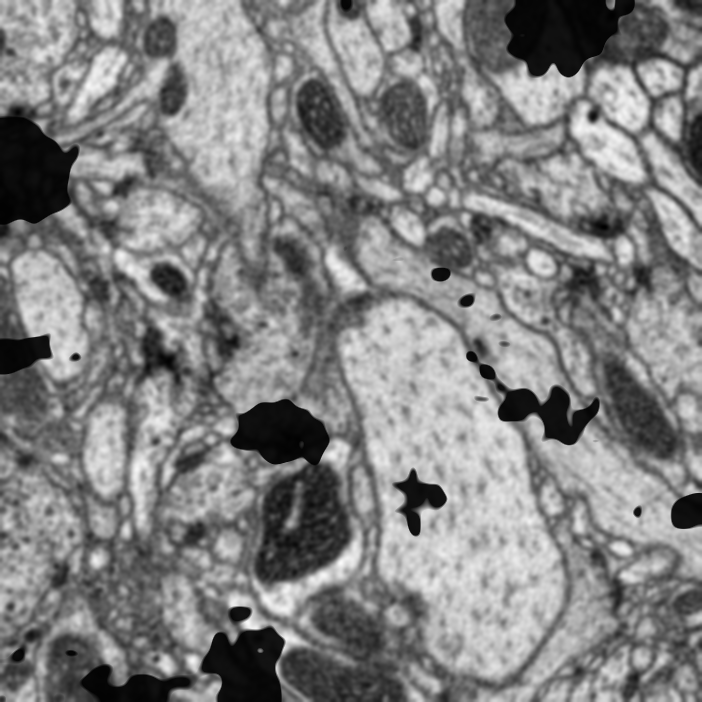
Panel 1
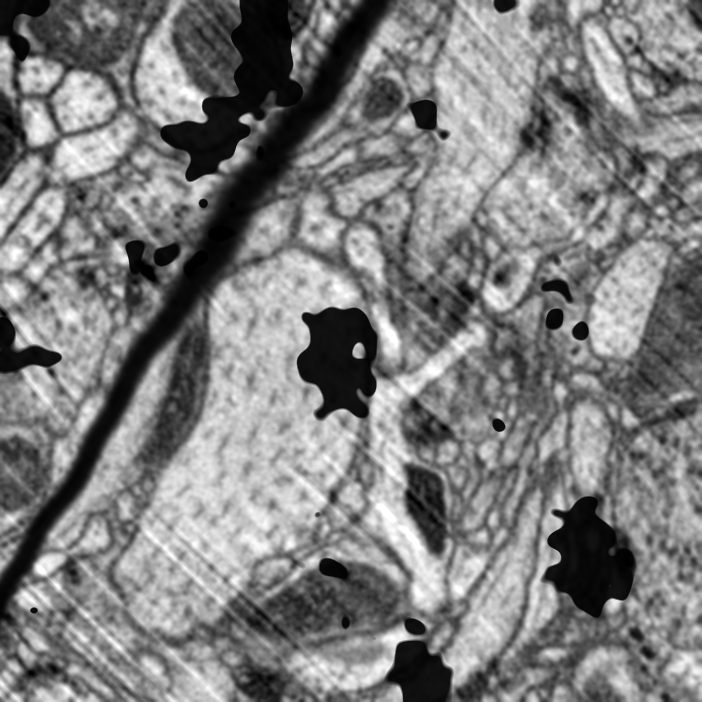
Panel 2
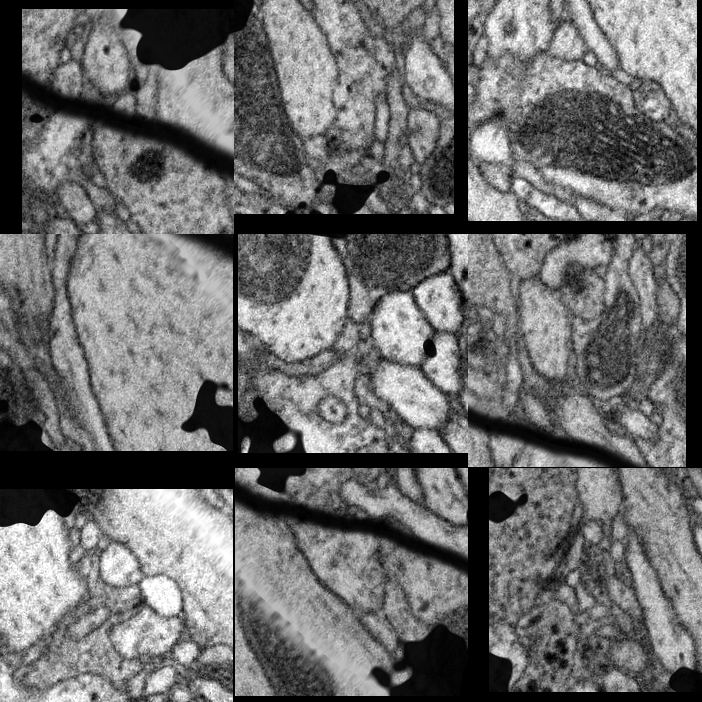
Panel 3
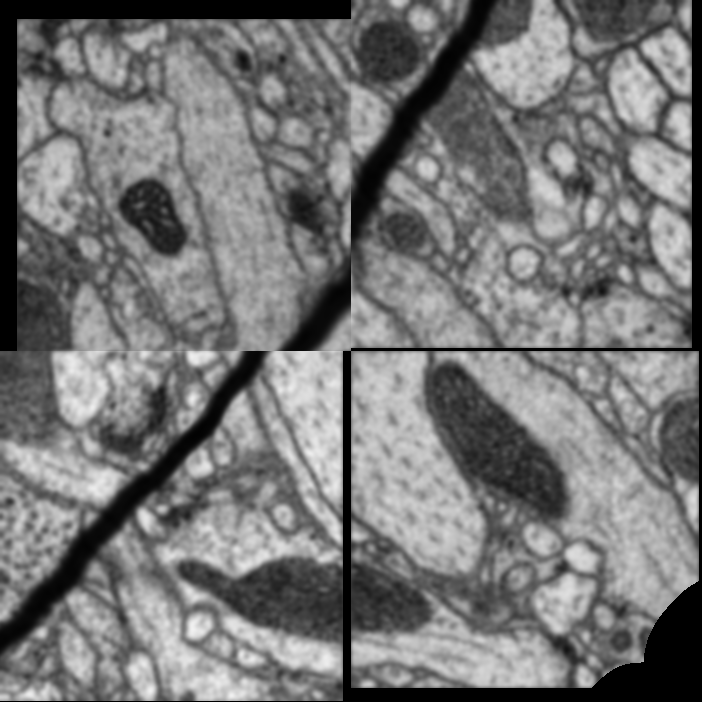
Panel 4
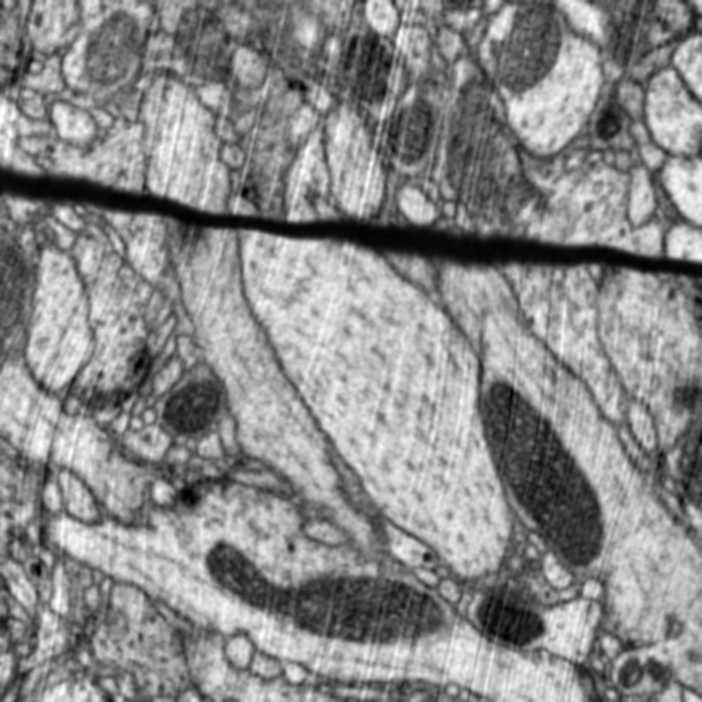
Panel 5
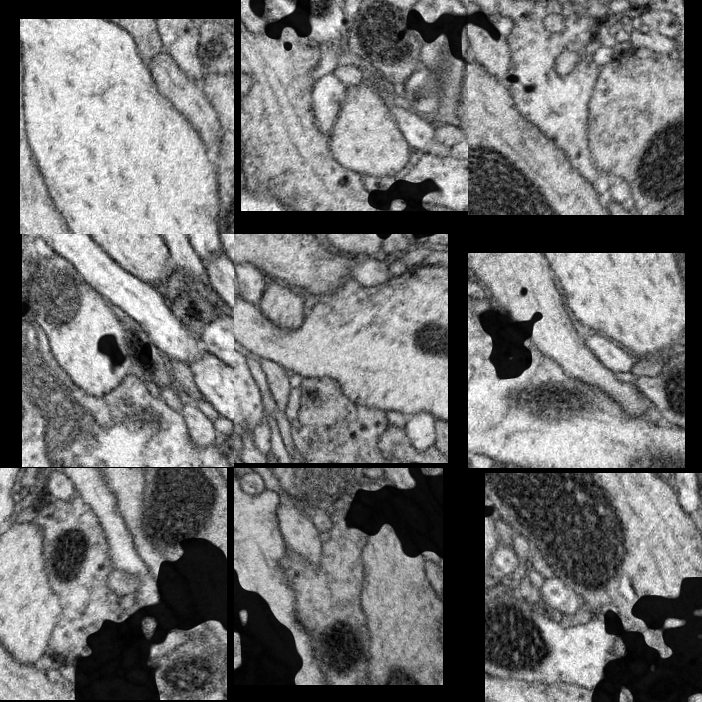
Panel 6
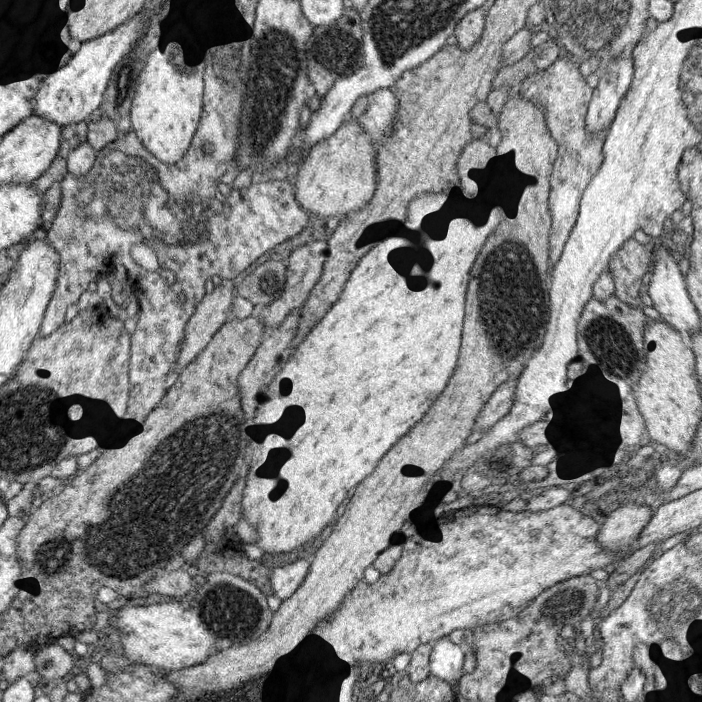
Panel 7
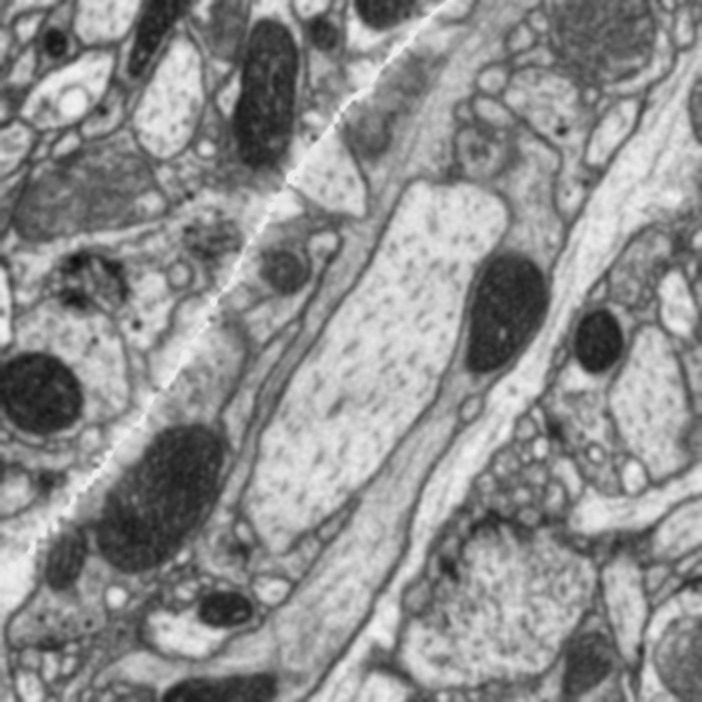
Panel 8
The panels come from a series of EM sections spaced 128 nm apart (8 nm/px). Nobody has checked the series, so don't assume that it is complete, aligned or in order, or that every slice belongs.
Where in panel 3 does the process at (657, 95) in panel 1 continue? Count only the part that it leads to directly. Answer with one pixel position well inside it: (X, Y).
(439, 297)

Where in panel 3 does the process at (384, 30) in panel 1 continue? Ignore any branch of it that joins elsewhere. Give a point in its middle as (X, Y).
(594, 249)

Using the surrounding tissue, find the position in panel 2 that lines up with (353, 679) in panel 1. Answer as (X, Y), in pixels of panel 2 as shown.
(332, 638)

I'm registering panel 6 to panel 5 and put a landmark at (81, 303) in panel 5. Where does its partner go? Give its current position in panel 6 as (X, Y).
(53, 565)

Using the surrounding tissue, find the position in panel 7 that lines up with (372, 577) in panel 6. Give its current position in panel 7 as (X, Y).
(544, 120)

